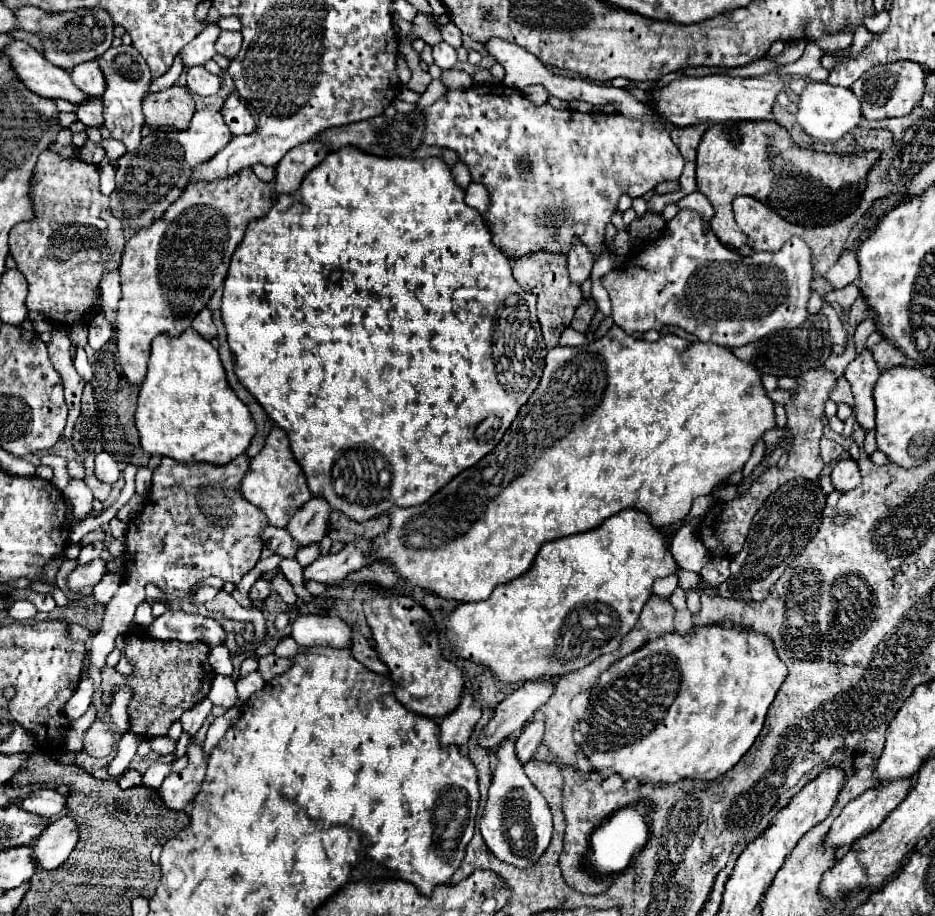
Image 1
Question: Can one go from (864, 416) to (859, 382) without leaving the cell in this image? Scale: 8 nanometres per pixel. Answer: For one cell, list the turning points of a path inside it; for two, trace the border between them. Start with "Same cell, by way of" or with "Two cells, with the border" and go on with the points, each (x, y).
Same cell, by way of (862, 400)

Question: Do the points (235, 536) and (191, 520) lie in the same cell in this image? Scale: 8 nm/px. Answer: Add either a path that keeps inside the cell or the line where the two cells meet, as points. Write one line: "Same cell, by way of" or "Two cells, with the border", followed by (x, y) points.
Same cell, by way of (238, 524)

